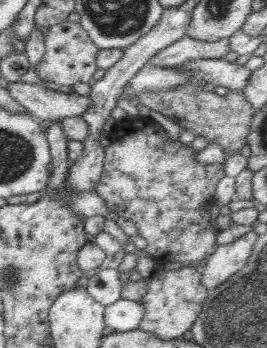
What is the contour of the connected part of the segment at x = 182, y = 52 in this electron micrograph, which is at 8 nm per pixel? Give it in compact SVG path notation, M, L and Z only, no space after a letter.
M184 36L176 43L168 45L166 49L152 55L148 59L150 65L158 67L176 67L186 60L224 58L224 55L232 53L228 38L215 42L205 42L192 37Z

